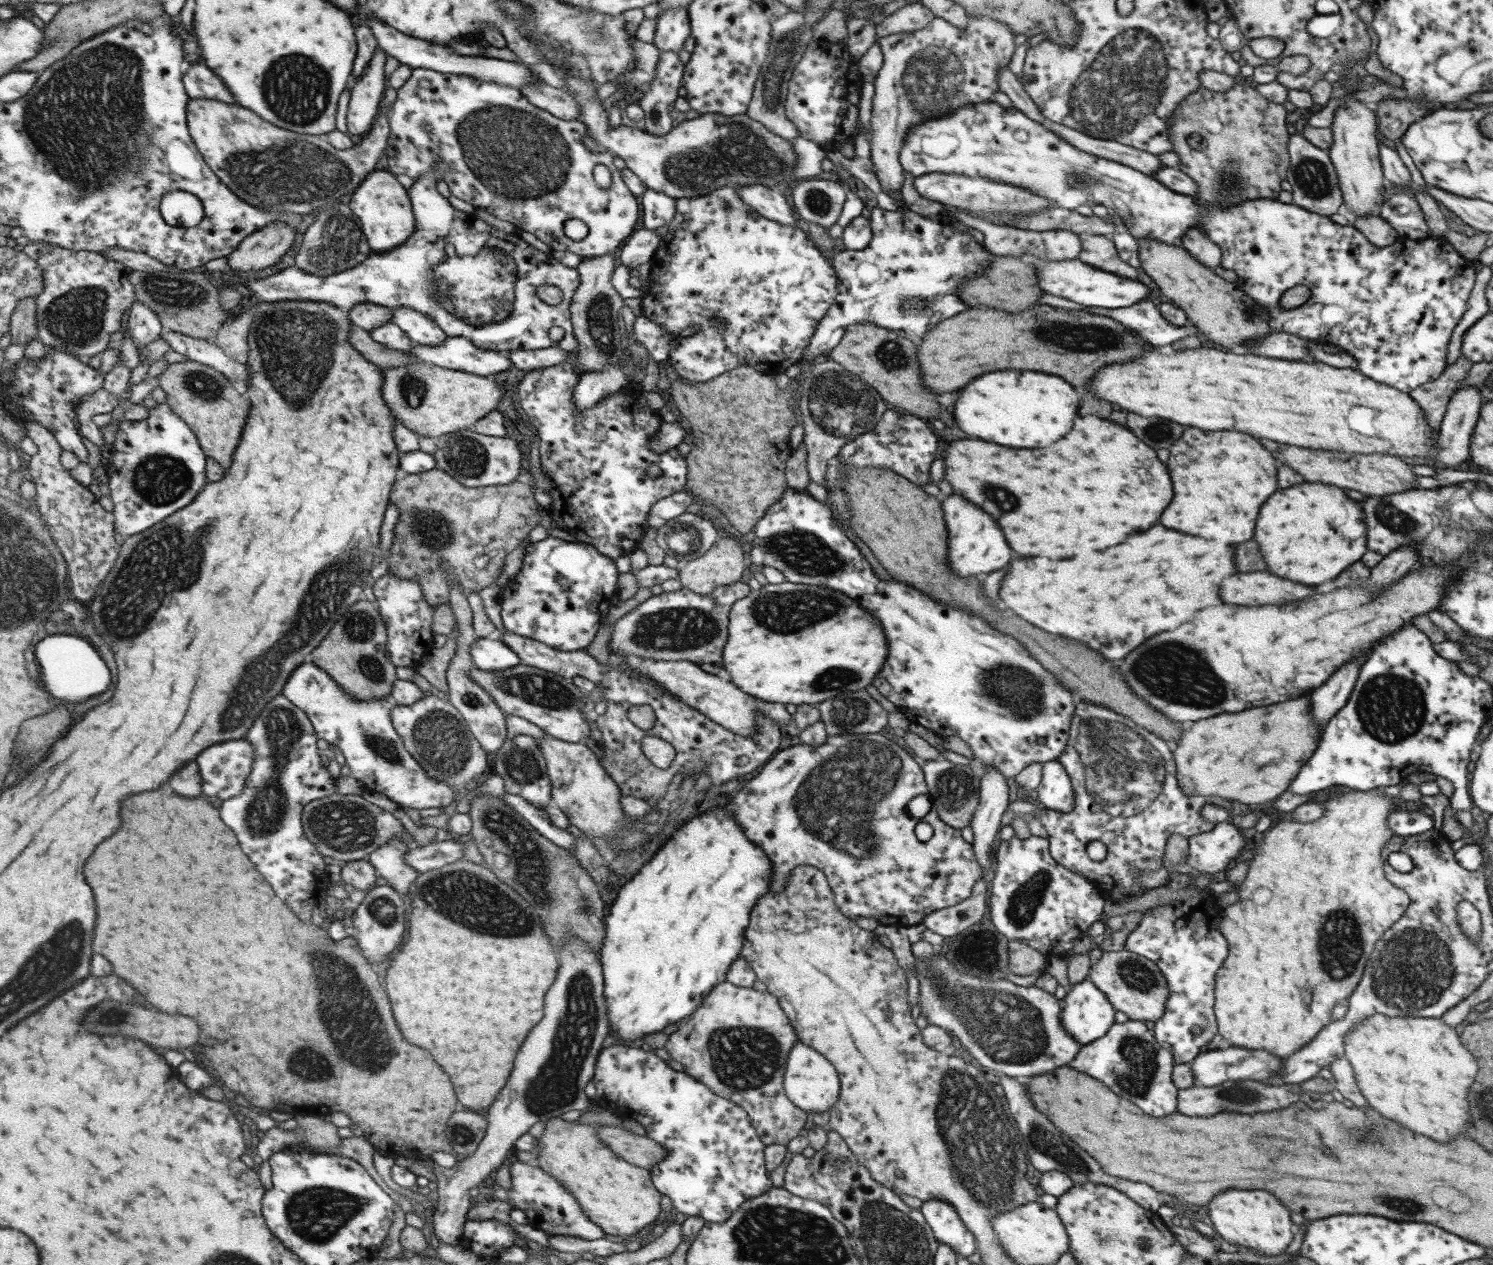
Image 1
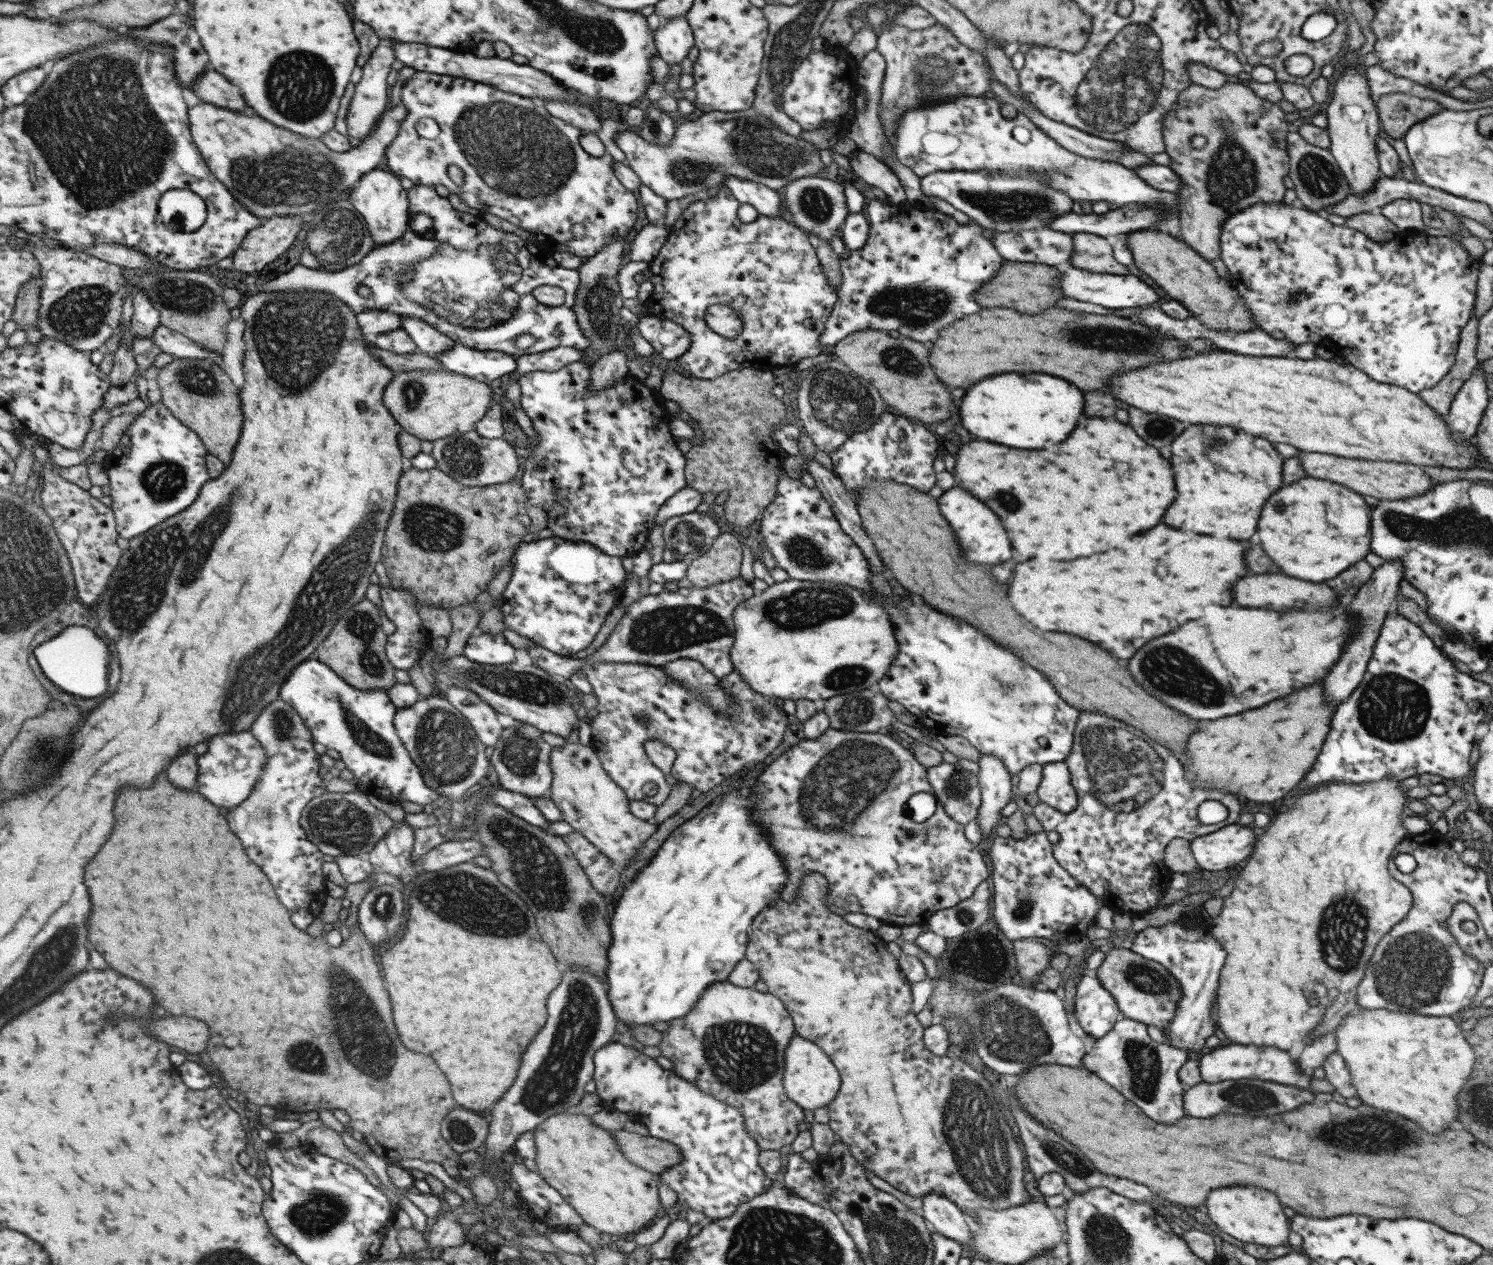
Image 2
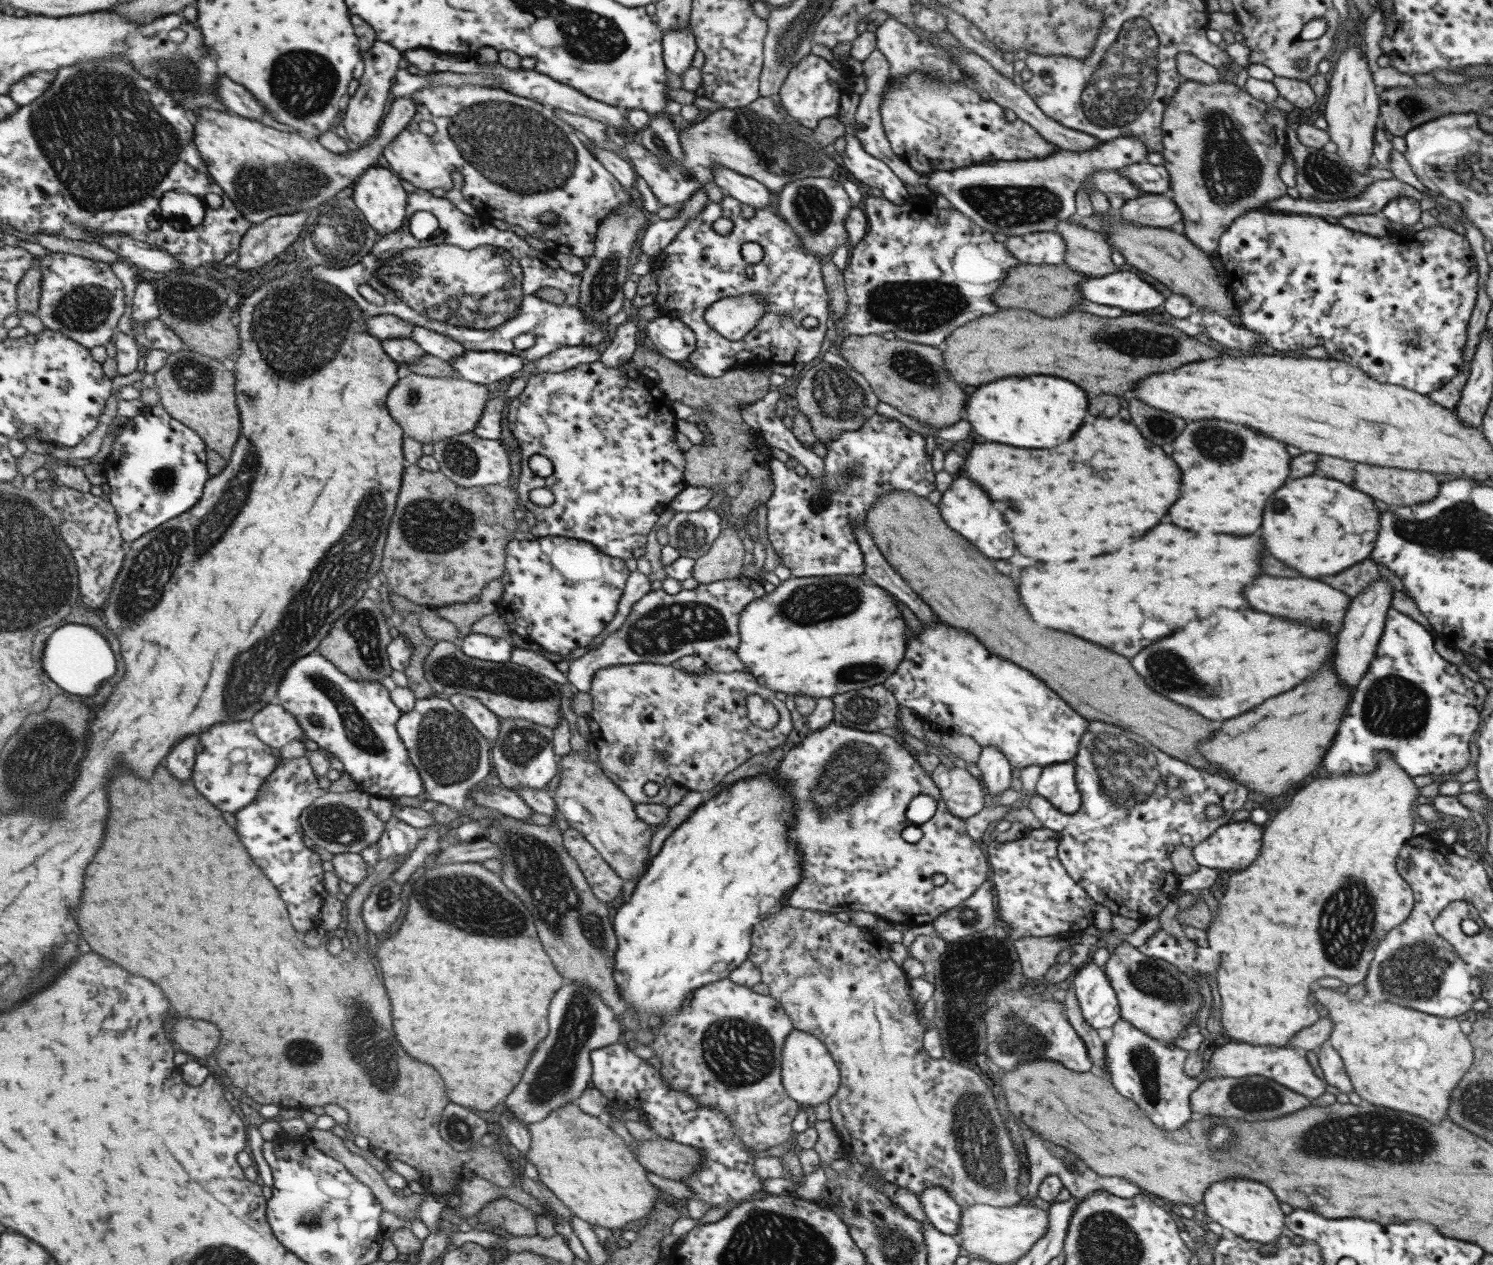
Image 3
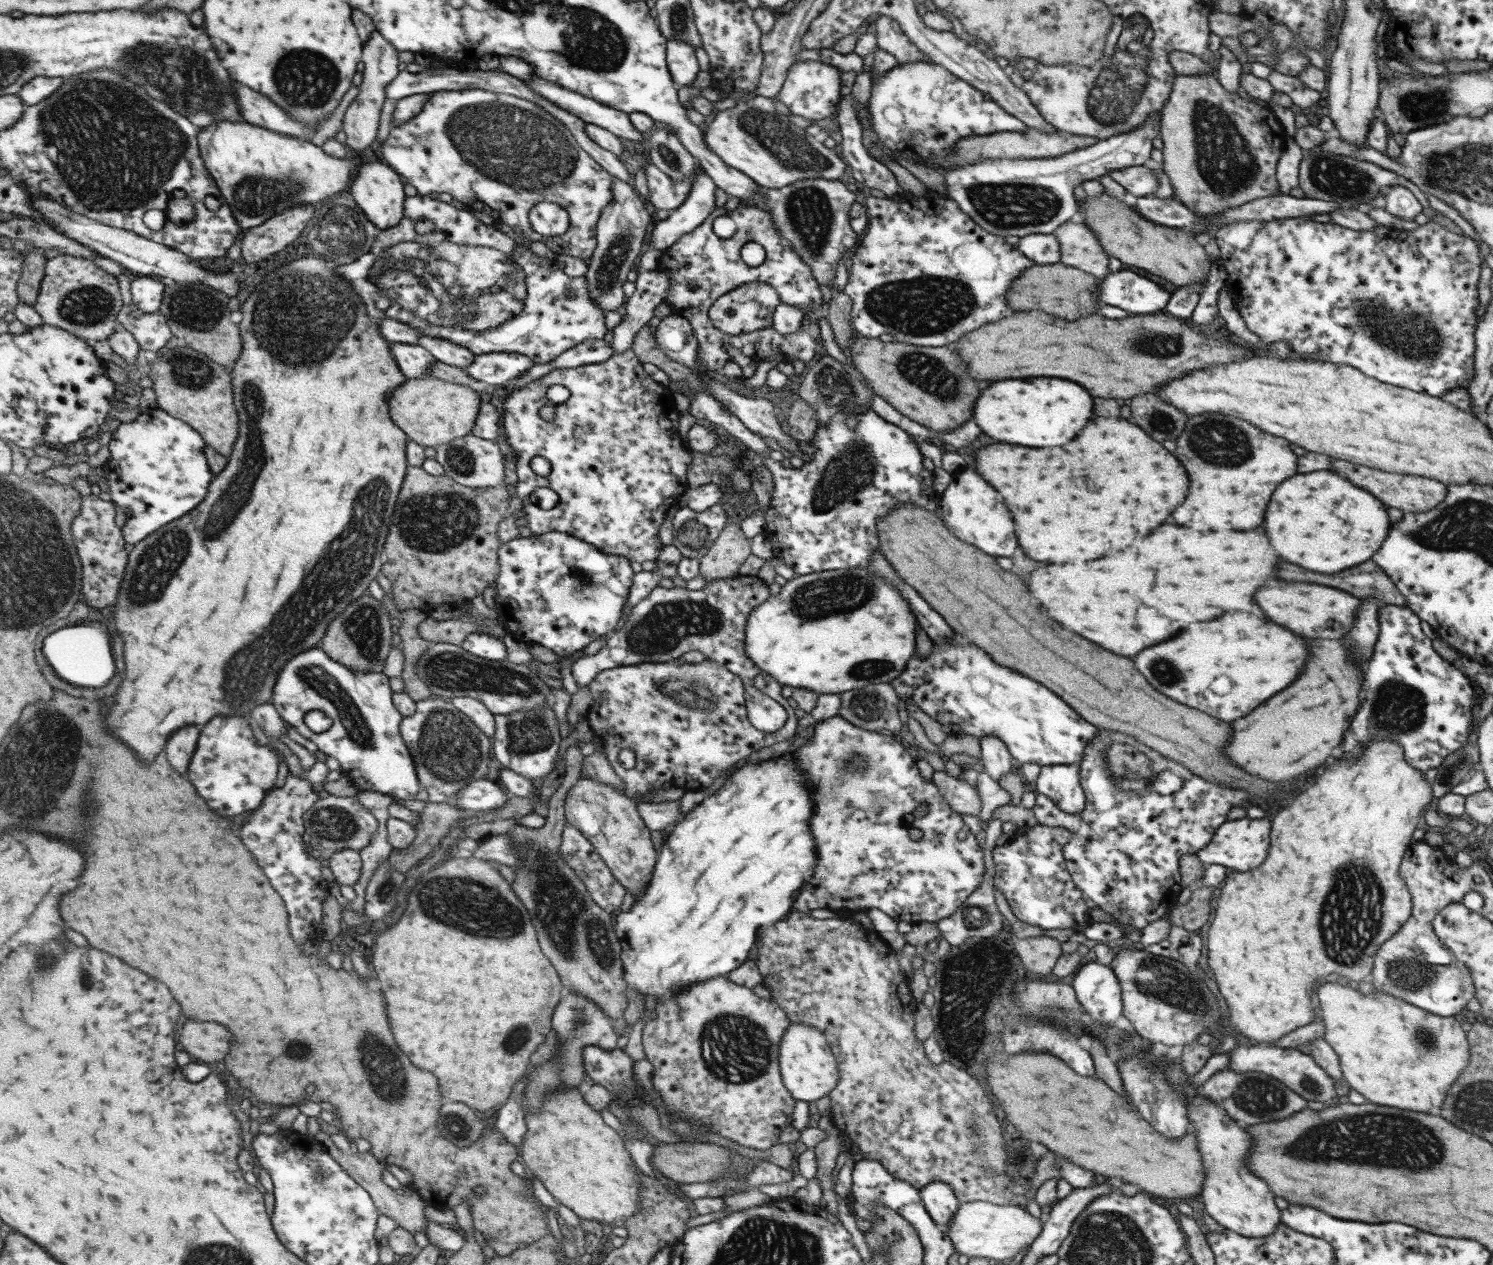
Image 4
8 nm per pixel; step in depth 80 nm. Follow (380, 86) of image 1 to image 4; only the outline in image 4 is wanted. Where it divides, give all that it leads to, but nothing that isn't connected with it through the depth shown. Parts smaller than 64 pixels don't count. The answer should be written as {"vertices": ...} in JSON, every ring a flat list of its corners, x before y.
{"vertices":[[375,30,371,32,366,44,361,62,362,83,359,86,359,93,348,106,342,120,342,130,346,134,346,144,355,151,369,148,367,144,371,144,375,140,381,105,386,99,384,88,392,78,395,78,398,73,397,64,399,64,397,50,387,40,381,38,379,32]]}

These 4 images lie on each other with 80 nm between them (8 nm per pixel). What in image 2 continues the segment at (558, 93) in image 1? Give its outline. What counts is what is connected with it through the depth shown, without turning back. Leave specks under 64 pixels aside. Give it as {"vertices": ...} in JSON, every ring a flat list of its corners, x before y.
{"vertices":[[541,100,541,104,547,109,547,112,574,126,580,128,583,133,595,133,600,129,601,120,593,115,593,111,586,105,573,104,572,102,566,102,566,100]]}

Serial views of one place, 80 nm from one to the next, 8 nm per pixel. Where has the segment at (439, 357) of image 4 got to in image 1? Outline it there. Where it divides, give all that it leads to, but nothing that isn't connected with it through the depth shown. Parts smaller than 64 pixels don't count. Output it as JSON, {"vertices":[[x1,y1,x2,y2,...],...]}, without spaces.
{"vertices":[[398,306,392,309,390,322,400,328,414,344,435,346,444,342,447,336,427,315,410,307]]}

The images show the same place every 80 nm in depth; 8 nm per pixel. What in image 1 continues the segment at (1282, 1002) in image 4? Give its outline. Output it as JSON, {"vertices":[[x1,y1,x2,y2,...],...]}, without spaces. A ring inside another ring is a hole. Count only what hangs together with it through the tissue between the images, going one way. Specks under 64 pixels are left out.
{"vertices":[[1340,788,1328,796,1317,796,1307,802,1317,801,1322,806,1322,815,1317,820,1299,822,1289,816,1267,829,1249,862,1245,880,1241,882,1239,890,1236,890,1237,902,1224,908,1221,924,1219,924,1219,934,1223,935,1227,941,1228,955,1214,976,1213,1011,1218,1030,1217,1035,1229,1040,1233,1046,1249,1050,1263,1049,1281,1060,1292,1055,1303,1045,1307,1045,1325,1025,1331,1022,1330,1012,1335,1005,1347,1000,1353,993,1353,988,1357,986,1357,982,1361,978,1363,966,1365,966,1377,938,1383,934,1383,930,1387,930,1401,918,1409,905,1407,894,1403,893,1403,890,1391,886,1390,882,1383,876,1382,850,1394,835,1387,826,1386,820,1389,814,1398,810,1397,806,1393,804,1393,799,1378,789,1351,791,1347,788],[1301,990,1311,992,1311,1000,1307,1002,1307,1008,1303,1008]]}

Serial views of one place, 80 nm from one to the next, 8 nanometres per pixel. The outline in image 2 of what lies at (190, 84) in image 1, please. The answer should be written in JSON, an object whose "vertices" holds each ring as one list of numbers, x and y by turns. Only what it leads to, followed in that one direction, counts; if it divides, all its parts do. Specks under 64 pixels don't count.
{"vertices":[[207,69,194,84,194,91,204,102,214,103,217,106,226,107,239,112,254,113,246,98,243,98,241,90,235,84,231,84,223,74]]}

